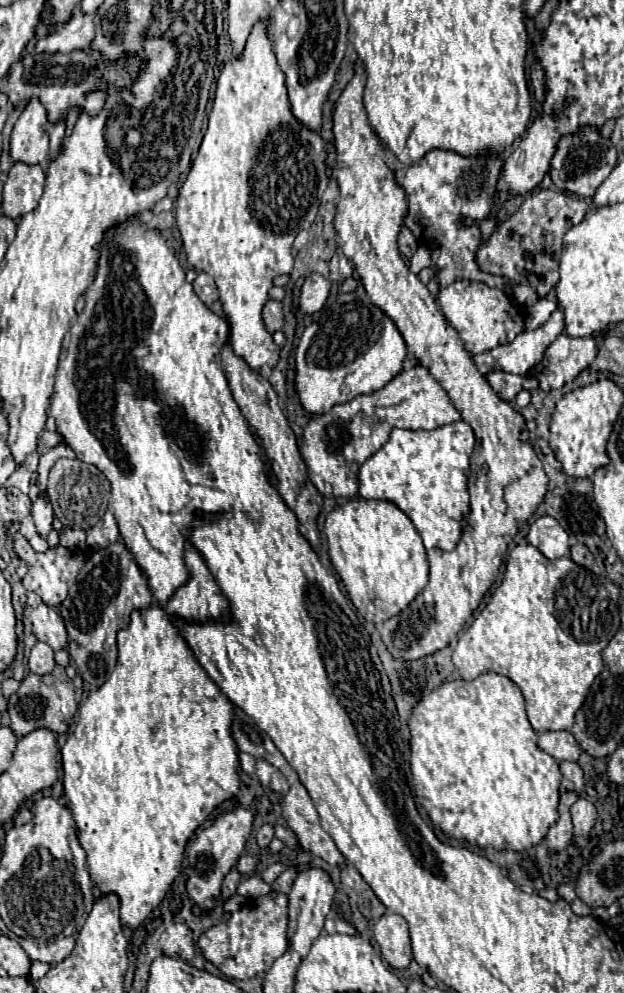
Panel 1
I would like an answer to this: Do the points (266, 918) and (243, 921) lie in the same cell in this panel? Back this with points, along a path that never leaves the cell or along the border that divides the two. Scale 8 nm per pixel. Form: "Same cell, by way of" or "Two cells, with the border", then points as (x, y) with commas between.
Same cell, by way of (254, 914)

